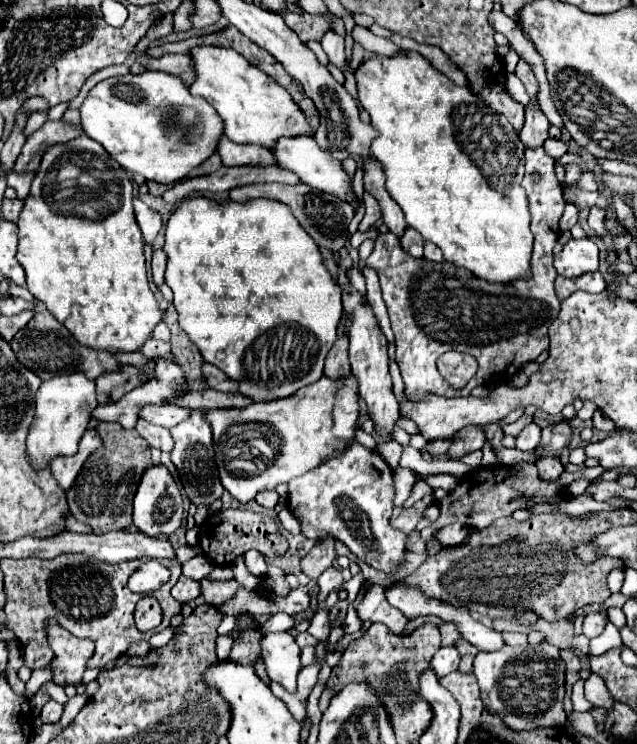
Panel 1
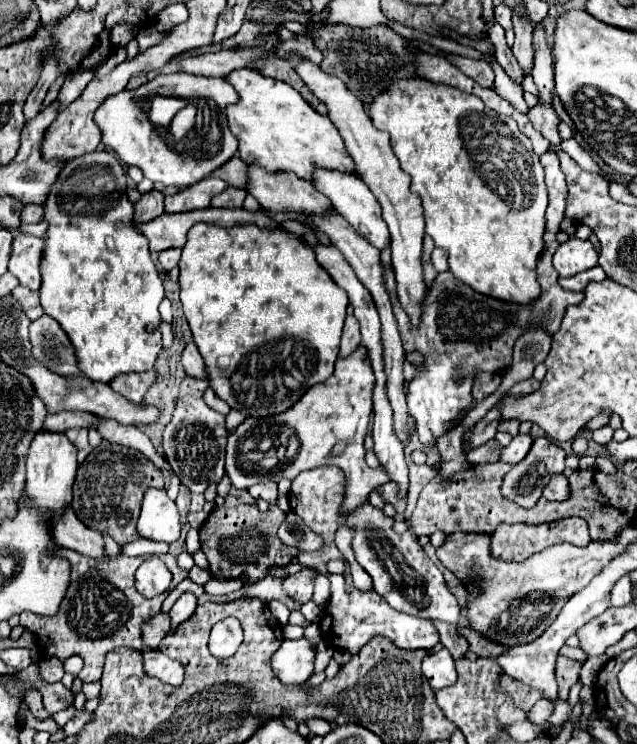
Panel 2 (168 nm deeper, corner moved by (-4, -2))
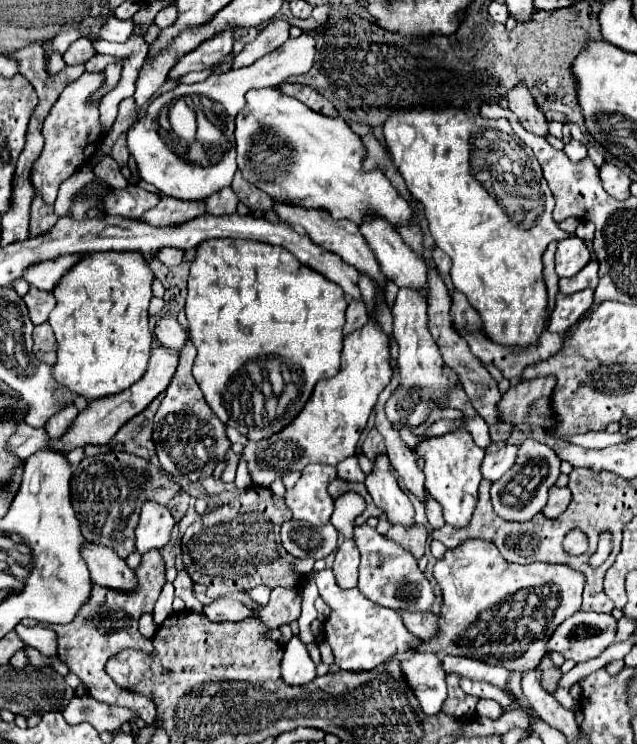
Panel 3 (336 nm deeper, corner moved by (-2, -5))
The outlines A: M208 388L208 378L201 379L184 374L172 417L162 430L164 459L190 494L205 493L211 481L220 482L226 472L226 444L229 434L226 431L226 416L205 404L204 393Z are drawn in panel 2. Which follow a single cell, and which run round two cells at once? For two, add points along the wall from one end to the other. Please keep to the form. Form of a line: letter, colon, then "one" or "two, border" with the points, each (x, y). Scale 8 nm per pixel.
A: one

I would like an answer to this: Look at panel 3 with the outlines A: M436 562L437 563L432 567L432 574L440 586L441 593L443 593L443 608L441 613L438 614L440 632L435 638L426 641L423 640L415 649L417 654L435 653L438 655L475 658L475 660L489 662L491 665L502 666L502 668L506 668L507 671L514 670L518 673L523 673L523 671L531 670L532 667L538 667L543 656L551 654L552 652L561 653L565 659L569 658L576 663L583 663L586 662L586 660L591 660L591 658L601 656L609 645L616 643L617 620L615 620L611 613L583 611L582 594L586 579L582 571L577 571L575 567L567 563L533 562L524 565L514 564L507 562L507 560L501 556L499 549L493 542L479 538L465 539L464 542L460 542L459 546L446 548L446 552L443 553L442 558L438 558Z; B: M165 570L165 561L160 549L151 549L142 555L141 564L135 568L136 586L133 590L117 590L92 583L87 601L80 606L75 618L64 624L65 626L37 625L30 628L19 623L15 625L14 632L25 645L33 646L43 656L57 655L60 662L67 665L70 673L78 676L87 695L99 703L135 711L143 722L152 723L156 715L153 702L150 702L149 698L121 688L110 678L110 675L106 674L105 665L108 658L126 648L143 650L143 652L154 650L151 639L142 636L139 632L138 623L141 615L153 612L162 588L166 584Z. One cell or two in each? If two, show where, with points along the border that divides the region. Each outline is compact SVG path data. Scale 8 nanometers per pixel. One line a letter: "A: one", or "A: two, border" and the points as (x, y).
A: two, border (582, 609), (567, 617), (554, 630), (546, 641), (545, 651), (547, 653)
B: two, border (44, 625), (56, 637), (56, 654)

